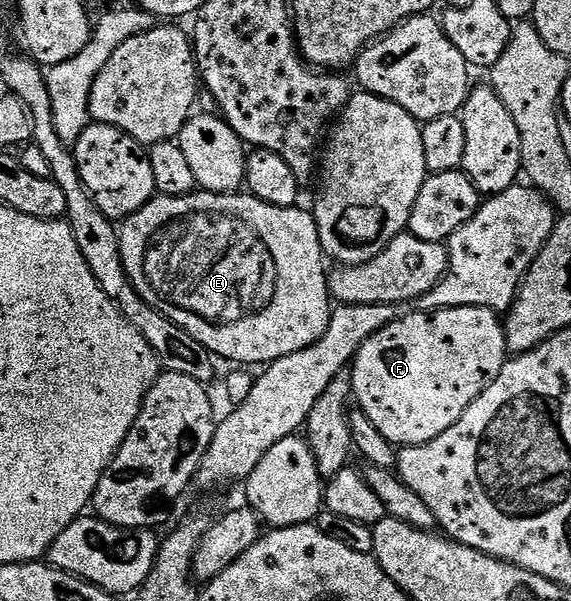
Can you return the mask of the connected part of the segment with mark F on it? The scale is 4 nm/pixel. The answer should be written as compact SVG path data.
M442 308L439 312L416 312L412 310L405 318L389 322L384 328L377 330L377 334L369 337L361 346L358 354L355 355L349 368L352 374L353 400L354 403L359 403L356 404L358 411L366 414L369 422L373 422L373 426L377 426L377 430L381 430L381 434L389 443L396 446L424 444L437 438L437 434L445 434L445 430L449 430L449 426L453 426L457 422L457 418L461 418L461 414L465 414L467 407L499 377L503 365L507 363L508 359L507 329L500 313L496 312L494 308Z

